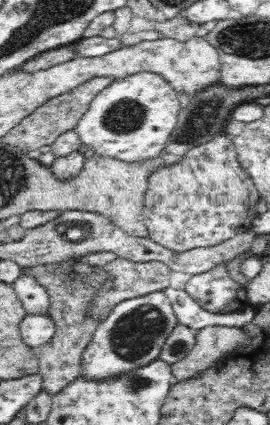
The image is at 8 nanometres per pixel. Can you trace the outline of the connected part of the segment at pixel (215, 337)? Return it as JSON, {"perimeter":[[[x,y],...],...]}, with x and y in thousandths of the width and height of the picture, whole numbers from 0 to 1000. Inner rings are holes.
{"perimeter":[[[759,767],[733,774],[722,814],[685,842],[633,856],[652,899],[726,889],[878,814],[919,816],[922,795],[893,772]]]}

